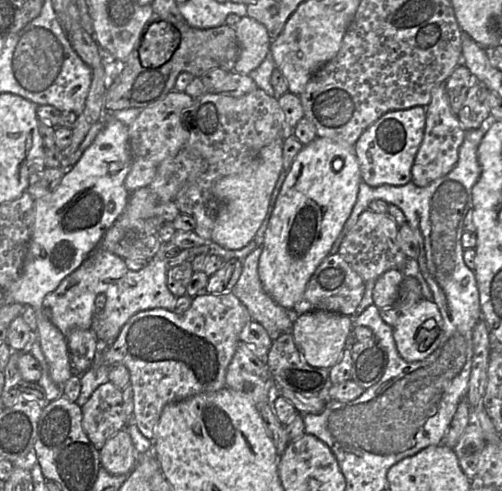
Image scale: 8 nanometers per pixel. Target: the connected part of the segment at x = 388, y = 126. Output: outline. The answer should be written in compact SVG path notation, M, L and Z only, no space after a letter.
M414 106L384 113L360 135L354 151L360 164L362 181L371 187L403 186L412 180L412 166L423 141L426 107Z

